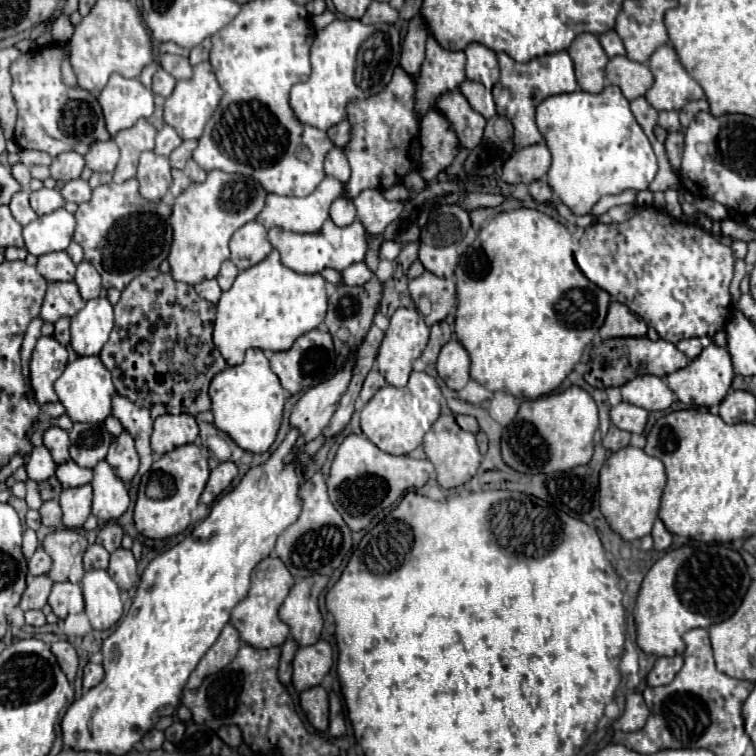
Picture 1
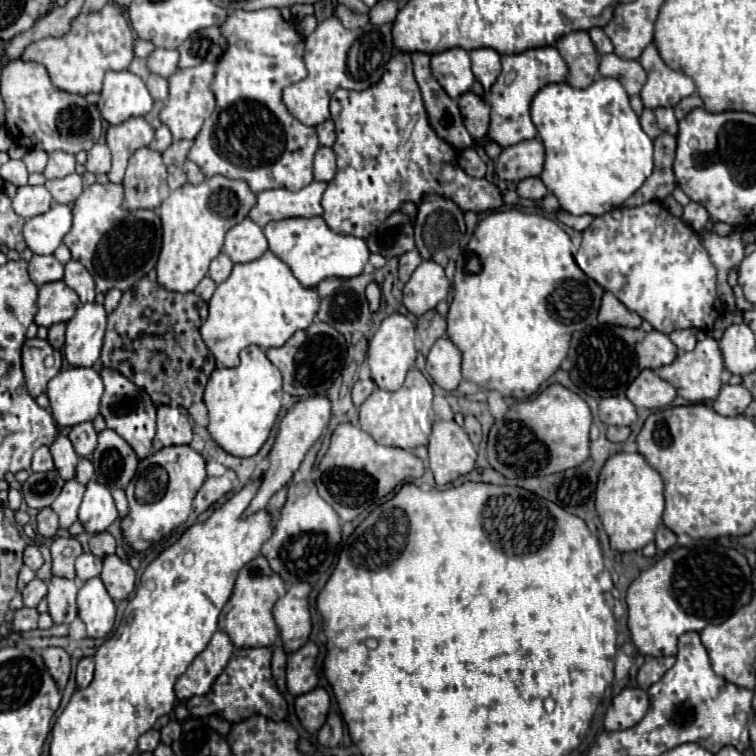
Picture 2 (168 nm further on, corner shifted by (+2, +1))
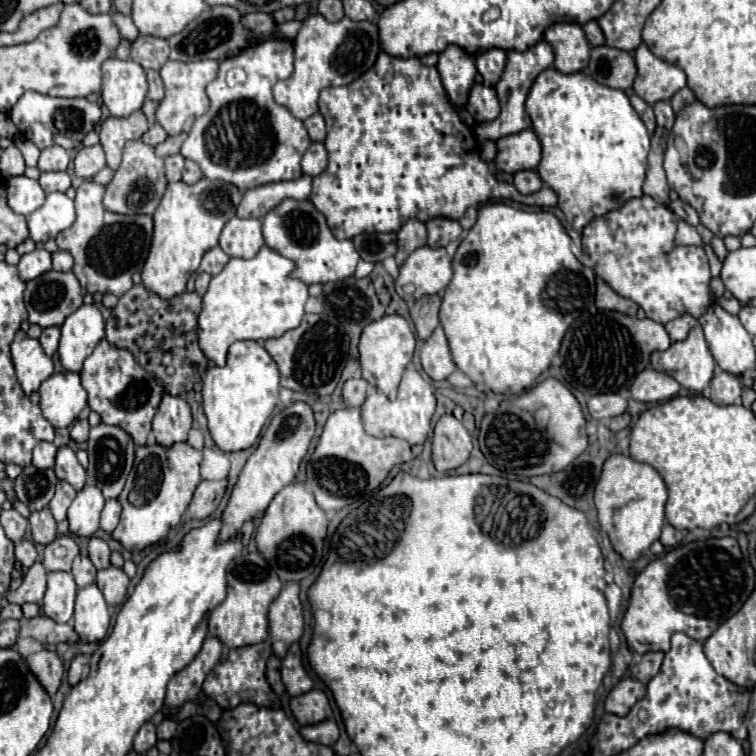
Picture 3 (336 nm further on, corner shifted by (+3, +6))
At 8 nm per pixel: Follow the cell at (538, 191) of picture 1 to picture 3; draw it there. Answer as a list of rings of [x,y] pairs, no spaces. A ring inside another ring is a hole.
[[[522,170],[522,172],[514,174],[514,186],[522,194],[534,194],[542,188],[542,180],[540,180],[536,170]]]

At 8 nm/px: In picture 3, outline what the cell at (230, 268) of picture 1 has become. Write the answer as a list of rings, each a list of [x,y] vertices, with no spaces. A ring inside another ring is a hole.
[[[220,246],[210,248],[210,250],[204,254],[204,258],[202,258],[200,272],[206,272],[206,274],[216,276],[216,274],[222,272],[222,268],[228,264],[228,260],[230,260],[230,256],[228,256]]]

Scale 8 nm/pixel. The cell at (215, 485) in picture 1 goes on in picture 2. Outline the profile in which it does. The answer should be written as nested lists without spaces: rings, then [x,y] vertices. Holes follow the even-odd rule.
[[[227,469],[227,473],[223,477],[209,477],[205,479],[203,487],[197,491],[195,499],[193,499],[193,507],[195,507],[195,513],[201,515],[203,511],[207,511],[215,501],[219,501],[223,495],[227,495],[231,489],[233,489],[233,483],[235,483],[237,475]]]

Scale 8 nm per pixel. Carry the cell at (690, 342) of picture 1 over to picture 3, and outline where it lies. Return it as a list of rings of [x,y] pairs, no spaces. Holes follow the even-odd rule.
[[[684,314],[684,316],[668,322],[668,324],[666,324],[666,332],[668,332],[668,336],[672,338],[672,342],[686,340],[686,336],[688,336],[690,328],[694,326],[694,322],[696,322],[696,320],[694,320],[690,314]]]

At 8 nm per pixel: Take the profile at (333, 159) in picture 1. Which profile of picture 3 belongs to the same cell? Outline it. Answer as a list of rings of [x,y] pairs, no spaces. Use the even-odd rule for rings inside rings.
[[[312,142],[302,158],[302,172],[308,176],[318,176],[328,164],[328,154],[322,142]]]

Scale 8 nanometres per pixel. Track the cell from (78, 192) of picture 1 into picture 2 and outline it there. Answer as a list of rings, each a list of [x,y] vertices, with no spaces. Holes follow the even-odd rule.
[[[71,173],[63,179],[51,179],[45,183],[45,187],[49,189],[49,193],[53,195],[55,203],[73,203],[79,193],[83,191],[83,181],[77,173]]]

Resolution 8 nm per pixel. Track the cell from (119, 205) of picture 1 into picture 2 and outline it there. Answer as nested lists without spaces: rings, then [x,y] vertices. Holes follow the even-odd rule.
[[[95,183],[95,185],[85,187],[73,205],[73,227],[63,239],[63,243],[71,251],[71,257],[77,259],[79,263],[83,263],[87,267],[87,271],[93,275],[97,293],[107,293],[109,289],[119,289],[119,291],[131,289],[131,285],[135,281],[143,279],[155,267],[157,257],[159,257],[159,249],[161,249],[161,219],[159,219],[159,215],[149,209],[125,211],[121,207],[121,201],[123,201],[121,185]]]

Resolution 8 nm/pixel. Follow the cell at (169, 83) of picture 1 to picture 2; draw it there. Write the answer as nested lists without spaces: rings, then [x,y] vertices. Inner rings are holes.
[[[151,73],[149,79],[145,81],[145,85],[147,85],[147,89],[149,89],[149,93],[151,93],[153,99],[159,99],[159,101],[165,101],[165,99],[167,99],[167,95],[169,95],[167,79],[163,79],[163,77]]]

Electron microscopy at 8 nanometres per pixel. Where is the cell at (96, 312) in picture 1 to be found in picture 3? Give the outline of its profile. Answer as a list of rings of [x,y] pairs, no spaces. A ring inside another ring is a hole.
[[[82,304],[62,324],[60,362],[70,372],[80,372],[84,360],[104,338],[104,318],[94,304]]]

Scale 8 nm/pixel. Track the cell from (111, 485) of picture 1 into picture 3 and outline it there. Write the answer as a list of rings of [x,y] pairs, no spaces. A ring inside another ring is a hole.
[[[86,484],[68,508],[70,532],[76,536],[92,536],[100,528],[100,512],[104,510],[106,498],[96,486]]]

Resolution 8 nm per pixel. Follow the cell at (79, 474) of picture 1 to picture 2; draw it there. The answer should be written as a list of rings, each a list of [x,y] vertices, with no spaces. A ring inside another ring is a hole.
[[[81,459],[79,465],[77,465],[77,477],[75,477],[79,483],[87,485],[91,479],[93,479],[93,465],[89,459]]]

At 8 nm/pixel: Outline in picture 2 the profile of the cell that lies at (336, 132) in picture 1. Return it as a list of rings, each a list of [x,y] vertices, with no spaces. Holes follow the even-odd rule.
[[[331,119],[319,123],[319,125],[315,127],[315,131],[317,131],[317,137],[319,137],[319,143],[321,143],[321,145],[333,147],[333,143],[335,143],[335,125],[333,125]]]

